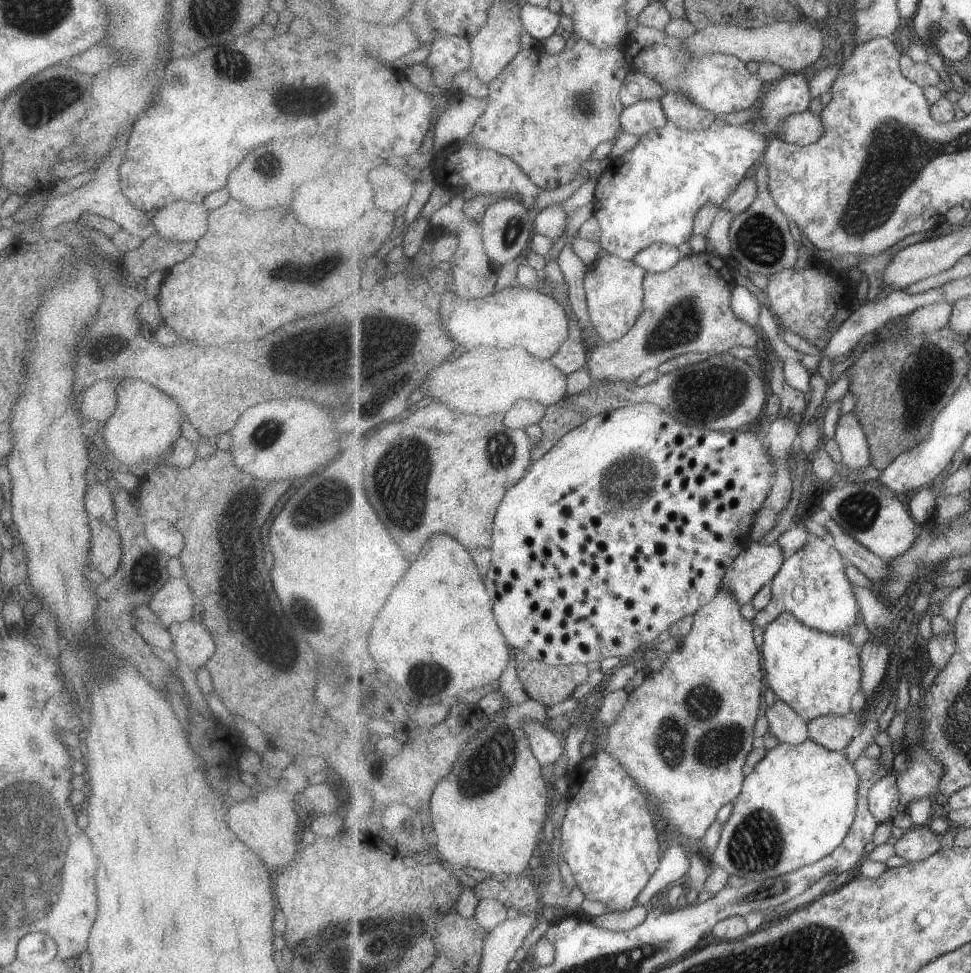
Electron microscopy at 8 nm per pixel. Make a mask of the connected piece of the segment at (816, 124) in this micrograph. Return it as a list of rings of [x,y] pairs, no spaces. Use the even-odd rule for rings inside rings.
[[[805,111],[791,115],[785,119],[782,125],[778,126],[778,136],[786,143],[807,146],[816,143],[825,132],[825,120],[819,114]]]

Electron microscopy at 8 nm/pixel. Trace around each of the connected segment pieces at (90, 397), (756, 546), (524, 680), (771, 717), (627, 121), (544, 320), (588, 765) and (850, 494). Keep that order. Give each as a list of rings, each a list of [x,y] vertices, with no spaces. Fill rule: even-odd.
[[[127,377],[94,382],[87,390],[84,390],[79,398],[80,414],[85,419],[105,422],[115,410],[116,384],[125,379]]]
[[[749,542],[726,572],[721,590],[730,590],[742,605],[751,603],[757,593],[771,583],[786,562],[786,554],[776,543]]]
[[[516,652],[517,677],[531,699],[547,708],[571,698],[573,690],[589,680],[591,670],[585,663],[548,665],[532,659],[525,652]]]
[[[777,699],[765,714],[769,731],[780,741],[798,745],[810,738],[806,720],[784,700]]]
[[[655,99],[637,101],[622,112],[623,130],[642,137],[648,132],[664,127],[670,120],[662,102]]]
[[[517,283],[482,299],[467,300],[448,291],[440,311],[446,331],[458,347],[465,347],[464,352],[479,345],[502,349],[519,345],[545,360],[553,358],[569,336],[569,318],[561,302],[547,293],[519,288]]]
[[[605,751],[583,757],[569,776],[569,806],[556,848],[585,898],[604,902],[611,911],[629,910],[637,905],[639,893],[662,861],[650,799],[628,770]]]
[[[840,480],[832,490],[821,498],[820,508],[825,509],[830,518],[839,523],[847,534],[879,556],[882,560],[891,561],[905,555],[914,545],[917,538],[917,522],[900,498],[895,493],[889,496],[889,488],[877,482],[860,482]]]

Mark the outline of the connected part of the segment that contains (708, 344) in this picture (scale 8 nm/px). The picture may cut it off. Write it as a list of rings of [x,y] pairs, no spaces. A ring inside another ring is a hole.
[[[692,252],[669,270],[660,273],[648,272],[644,282],[646,307],[637,324],[622,339],[612,343],[605,342],[601,347],[589,351],[588,371],[593,380],[634,383],[643,372],[658,369],[663,363],[679,355],[707,353],[710,356],[727,353],[737,346],[755,349],[759,344],[757,330],[741,320],[732,307],[732,294],[737,286],[732,270],[733,267],[720,255]]]

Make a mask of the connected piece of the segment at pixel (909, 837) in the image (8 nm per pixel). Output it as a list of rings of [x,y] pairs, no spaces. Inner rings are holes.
[[[914,826],[896,842],[895,854],[907,861],[922,861],[942,848],[943,834],[933,832],[929,826]]]

